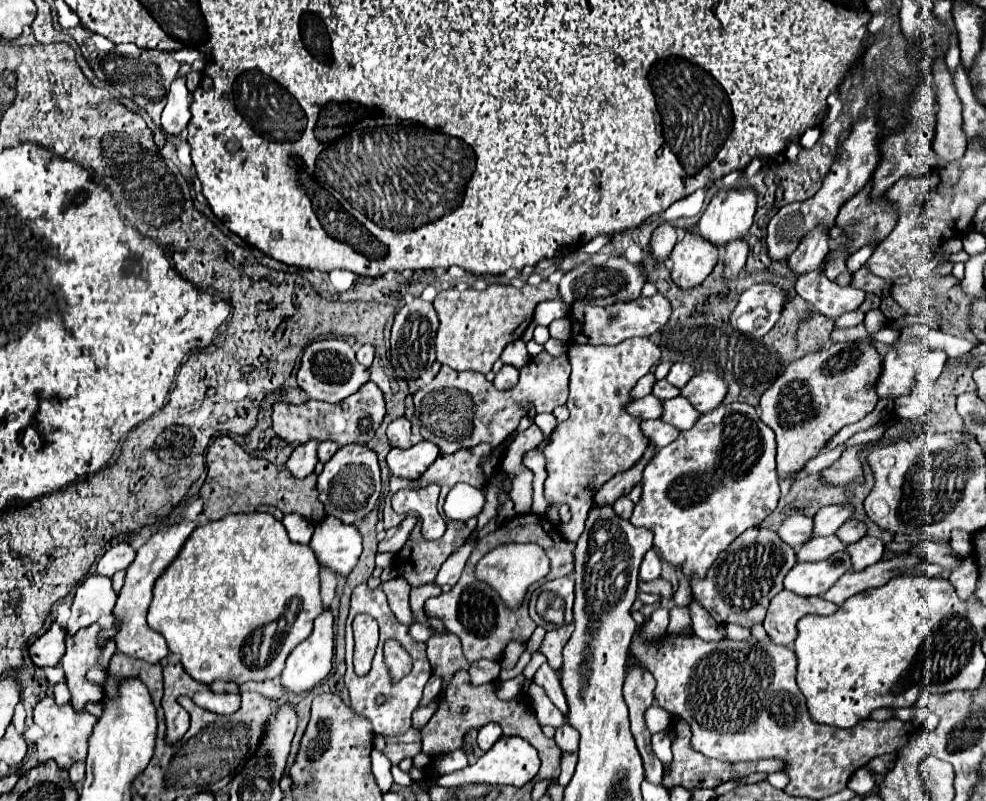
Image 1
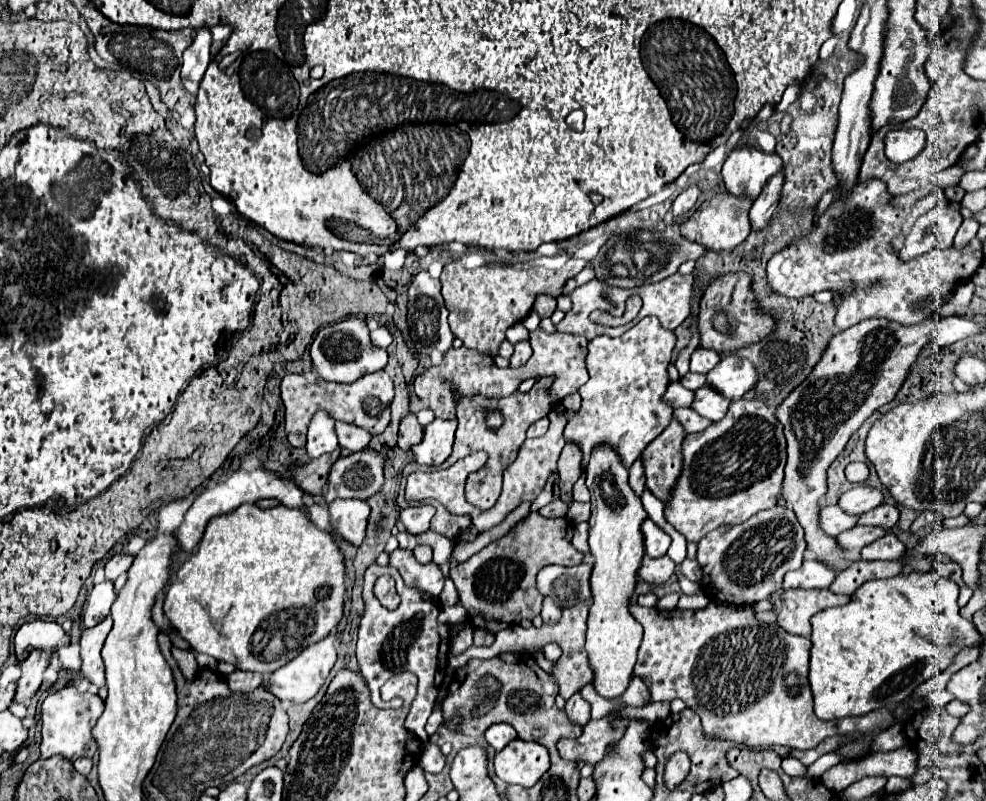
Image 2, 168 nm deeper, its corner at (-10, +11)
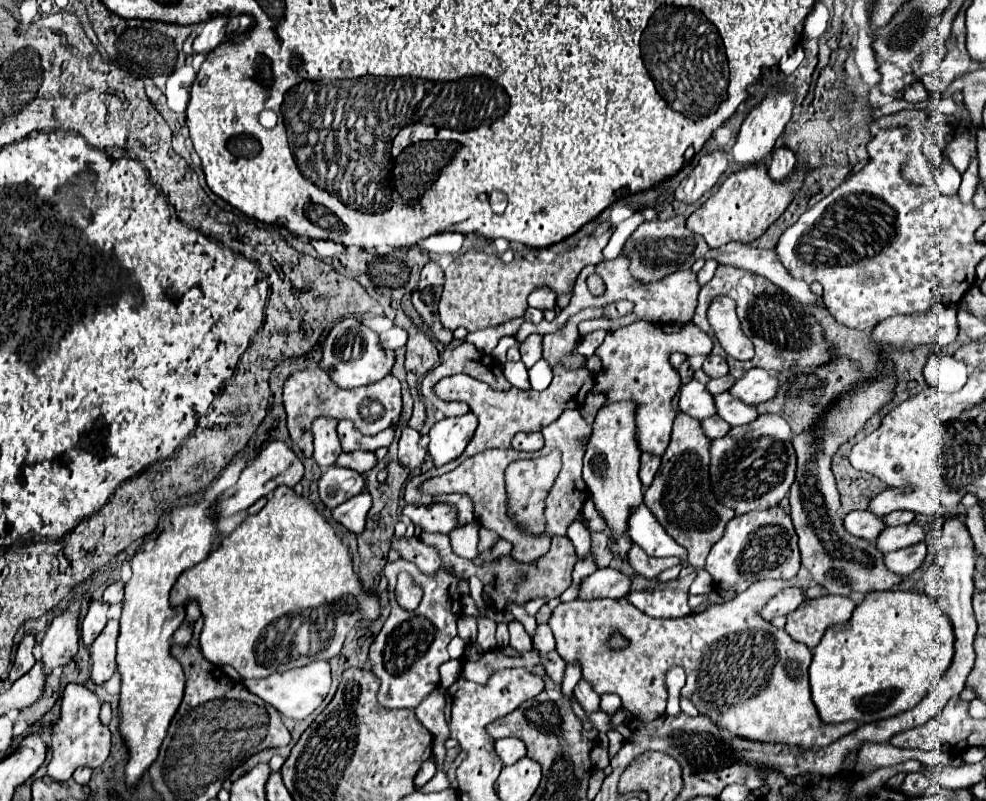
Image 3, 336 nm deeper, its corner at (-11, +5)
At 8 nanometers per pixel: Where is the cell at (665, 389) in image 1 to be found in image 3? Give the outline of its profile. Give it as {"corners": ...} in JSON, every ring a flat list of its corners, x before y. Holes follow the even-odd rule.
{"corners":[[725,375,725,377,719,377,719,379,711,379,711,381,707,383,707,389,709,389,713,395,719,395,719,393,729,391,733,385,735,385,735,377]]}

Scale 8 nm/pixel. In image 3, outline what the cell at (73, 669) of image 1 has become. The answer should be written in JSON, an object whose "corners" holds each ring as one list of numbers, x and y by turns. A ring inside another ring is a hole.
{"corners":[[109,621,105,625,105,629,99,633,99,637,95,639,95,643,89,647,89,655,91,655,91,679,97,685,103,685,105,681,111,679,111,675,117,669,115,663,115,643,117,643,117,635,119,635,119,623,117,621]]}

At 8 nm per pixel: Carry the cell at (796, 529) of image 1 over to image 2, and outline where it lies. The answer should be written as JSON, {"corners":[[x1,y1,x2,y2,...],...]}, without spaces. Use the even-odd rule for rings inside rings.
{"corners":[[822,505,820,507,820,527,822,527,824,533,828,533,832,537,838,535,844,529,854,527,856,525,856,519,858,517,854,517,854,515,842,513,842,509,838,505,832,505,832,507]]}

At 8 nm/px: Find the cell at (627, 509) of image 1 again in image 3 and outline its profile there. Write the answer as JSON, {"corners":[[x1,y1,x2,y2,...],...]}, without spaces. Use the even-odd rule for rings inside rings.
{"corners":[[643,453,641,455,641,471,639,471,639,477,641,477,641,483,645,487,651,485,653,477,655,477,655,471,659,469,661,465,661,457,653,455,653,453]]}

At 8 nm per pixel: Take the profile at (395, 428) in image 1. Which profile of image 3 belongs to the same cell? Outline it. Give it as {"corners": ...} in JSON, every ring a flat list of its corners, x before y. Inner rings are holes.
{"corners":[[403,427,403,433,399,437,399,463,401,467,417,469,423,465,425,451,419,447,419,433,411,427]]}

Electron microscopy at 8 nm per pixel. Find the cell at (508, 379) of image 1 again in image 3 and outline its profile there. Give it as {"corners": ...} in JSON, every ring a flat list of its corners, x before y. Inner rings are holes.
{"corners":[[539,333,529,335,519,345,519,351,521,351,521,361,525,363,525,367,531,369,543,357,543,335,539,335]]}

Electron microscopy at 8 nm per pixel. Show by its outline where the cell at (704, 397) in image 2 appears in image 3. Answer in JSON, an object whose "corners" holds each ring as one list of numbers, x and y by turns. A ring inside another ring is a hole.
{"corners":[[731,393,715,395,715,405,717,405,717,415,723,417,733,427,747,425,747,423,751,423,751,421,755,421,759,417,757,407,747,405,741,399,735,399]]}

